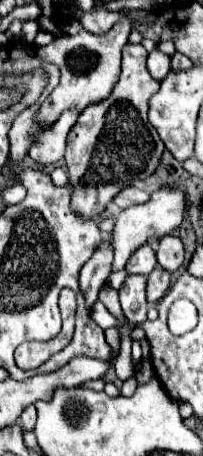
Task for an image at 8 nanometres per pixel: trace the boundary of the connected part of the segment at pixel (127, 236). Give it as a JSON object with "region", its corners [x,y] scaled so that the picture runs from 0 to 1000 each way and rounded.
{"region":[[[793,410],[783,419],[744,423],[744,436],[704,450],[655,450],[635,458],[606,458],[567,480],[567,498],[537,520],[537,537],[557,542],[547,594],[606,594],[655,550],[675,550],[675,542],[714,537],[734,524],[793,524],[833,515],[852,502],[872,502],[901,485],[901,463],[911,463],[911,428],[901,419],[842,410]]]}

